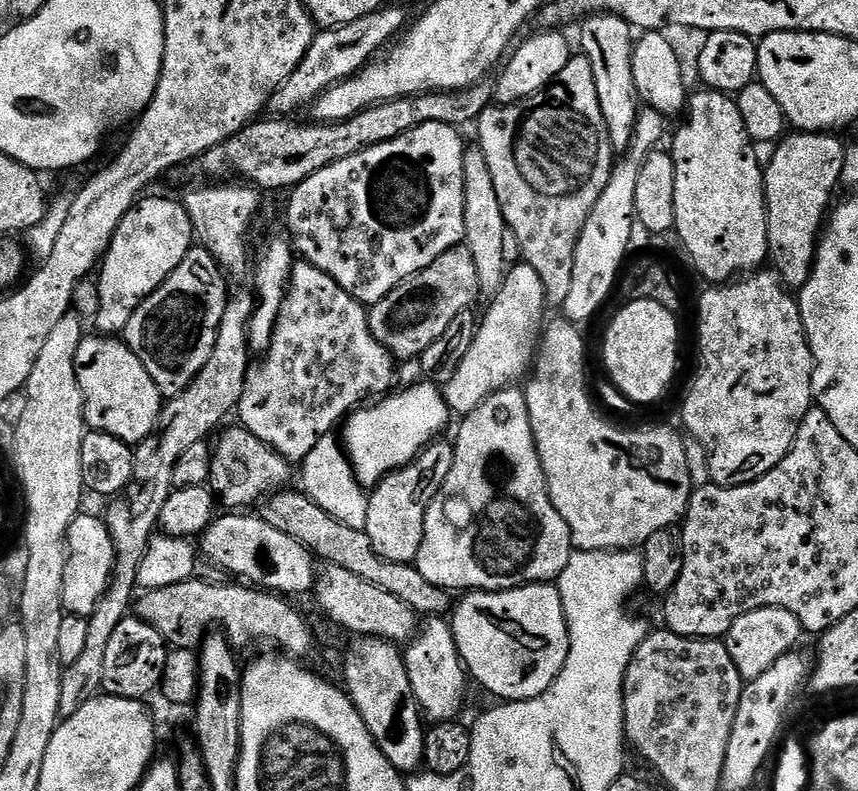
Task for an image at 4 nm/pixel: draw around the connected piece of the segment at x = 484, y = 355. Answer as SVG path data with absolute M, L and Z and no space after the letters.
M521 262L511 265L504 285L496 296L491 297L489 304L492 305L488 313L479 321L470 354L462 358L458 374L454 374L454 378L450 378L450 382L442 388L449 410L460 418L469 416L475 408L482 406L482 402L486 402L486 398L509 387L533 367L542 329L546 324L542 278L538 278L534 266L529 264Z

